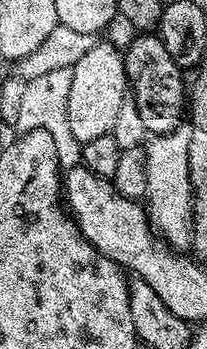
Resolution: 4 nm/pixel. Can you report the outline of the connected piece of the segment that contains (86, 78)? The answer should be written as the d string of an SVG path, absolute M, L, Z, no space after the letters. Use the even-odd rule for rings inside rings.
M99 39L72 68L72 90L68 93L68 122L79 144L92 142L100 134L113 133L120 106L128 94L126 58L121 47Z

